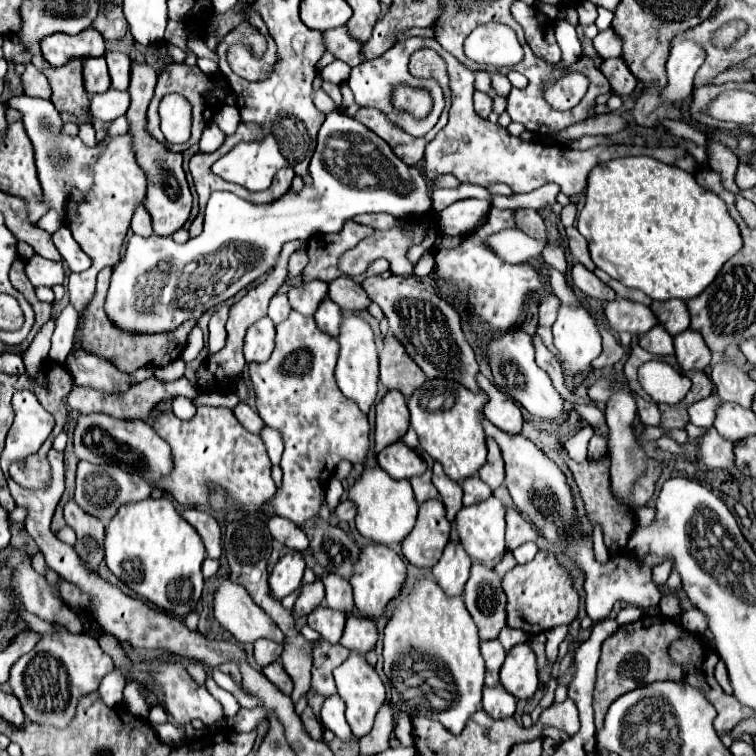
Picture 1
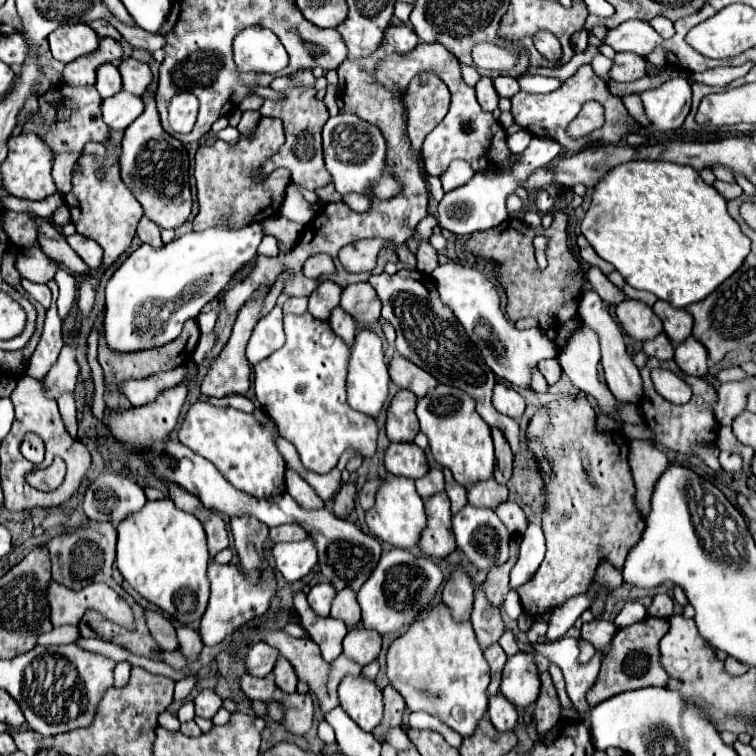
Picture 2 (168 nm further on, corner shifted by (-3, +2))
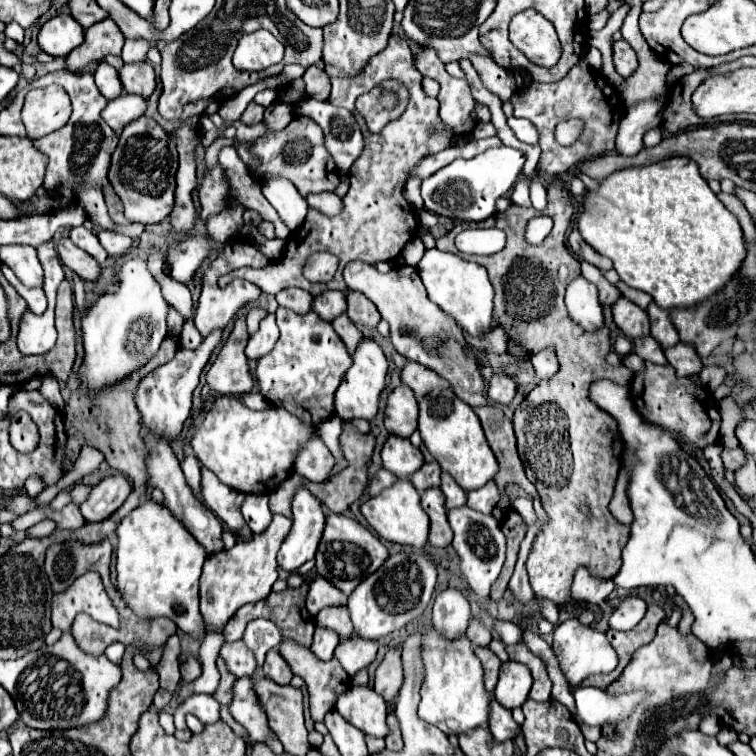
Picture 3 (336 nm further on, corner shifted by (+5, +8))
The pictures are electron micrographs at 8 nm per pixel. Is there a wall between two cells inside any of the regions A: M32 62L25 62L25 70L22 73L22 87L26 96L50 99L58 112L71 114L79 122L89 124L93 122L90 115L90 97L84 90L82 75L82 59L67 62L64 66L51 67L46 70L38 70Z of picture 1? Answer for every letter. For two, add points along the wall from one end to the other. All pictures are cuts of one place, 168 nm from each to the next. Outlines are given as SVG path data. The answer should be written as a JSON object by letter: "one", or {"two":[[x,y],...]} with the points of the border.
{"A":{"two":[[42,71],[47,78],[51,90],[50,98]]}}

